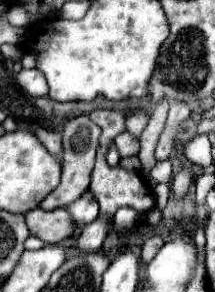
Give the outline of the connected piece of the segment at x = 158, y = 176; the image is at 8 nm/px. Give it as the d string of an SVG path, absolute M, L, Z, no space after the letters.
M157 161L150 171L151 178L157 183L169 183L172 179L172 165L169 161Z

